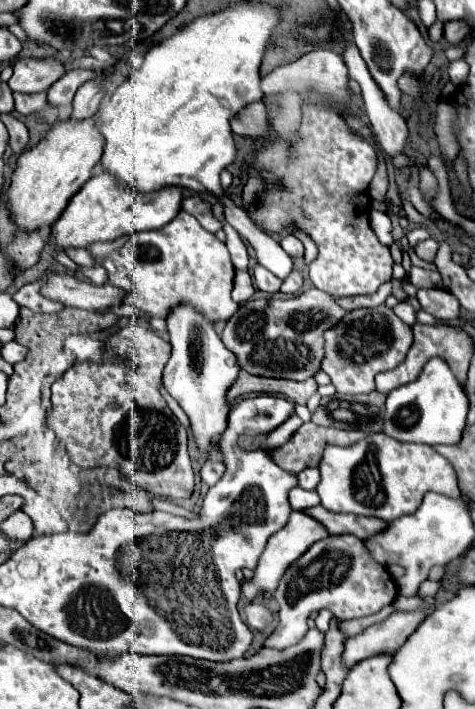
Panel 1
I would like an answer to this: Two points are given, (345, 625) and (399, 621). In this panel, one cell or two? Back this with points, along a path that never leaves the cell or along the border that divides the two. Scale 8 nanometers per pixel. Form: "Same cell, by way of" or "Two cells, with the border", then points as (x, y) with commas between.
Two cells, with the border (345, 639), (357, 636), (366, 628), (383, 622), (395, 611)

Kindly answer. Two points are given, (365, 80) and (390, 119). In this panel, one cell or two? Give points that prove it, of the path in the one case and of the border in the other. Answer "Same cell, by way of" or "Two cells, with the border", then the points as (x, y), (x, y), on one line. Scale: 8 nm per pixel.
Same cell, by way of (373, 100)

